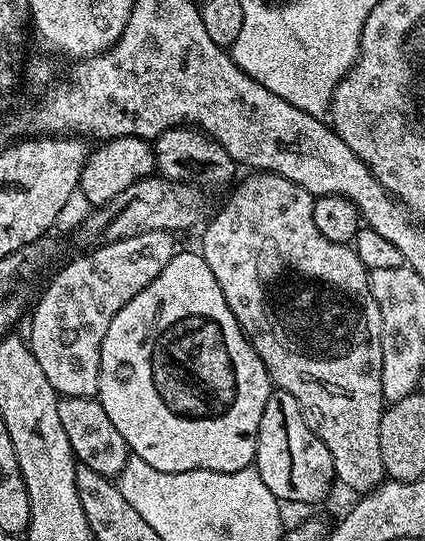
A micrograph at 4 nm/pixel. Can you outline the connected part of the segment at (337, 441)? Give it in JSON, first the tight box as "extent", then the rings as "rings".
{"extent":[200,171,387,494],"rings":[[[255,171],[250,174],[247,180],[242,180],[234,188],[234,193],[226,200],[226,205],[215,214],[210,220],[210,225],[202,232],[202,248],[200,247],[200,255],[204,258],[204,262],[208,262],[208,270],[212,270],[212,275],[216,277],[216,282],[220,282],[220,290],[224,294],[224,302],[228,302],[228,306],[232,310],[232,314],[236,318],[236,322],[242,328],[242,332],[250,340],[250,344],[256,350],[256,354],[264,362],[264,366],[270,375],[271,385],[275,389],[292,394],[292,398],[296,398],[296,402],[300,406],[300,410],[304,414],[304,422],[308,422],[308,426],[316,434],[316,438],[320,438],[320,442],[324,442],[324,446],[328,446],[328,454],[332,454],[332,466],[334,467],[335,477],[346,488],[351,488],[352,491],[358,492],[354,494],[365,494],[373,492],[387,479],[386,471],[384,470],[384,458],[380,458],[380,418],[384,411],[384,401],[382,399],[382,363],[384,362],[384,350],[382,349],[382,331],[380,330],[380,306],[376,306],[376,298],[372,298],[372,290],[370,289],[370,274],[367,268],[362,265],[360,258],[355,254],[353,247],[350,244],[337,244],[336,242],[328,242],[328,238],[324,238],[324,234],[320,234],[320,230],[316,230],[316,218],[312,218],[312,210],[314,209],[315,197],[310,195],[308,190],[304,190],[300,186],[296,186],[296,182],[292,182],[288,178],[278,176],[274,172]]]}

